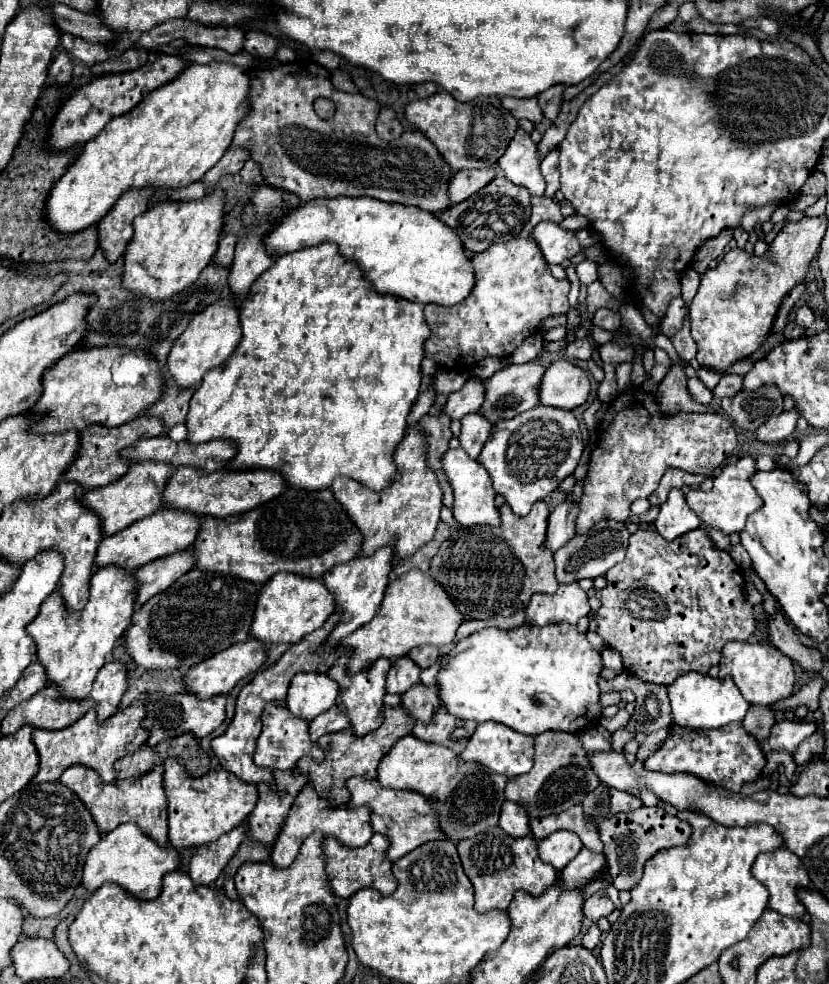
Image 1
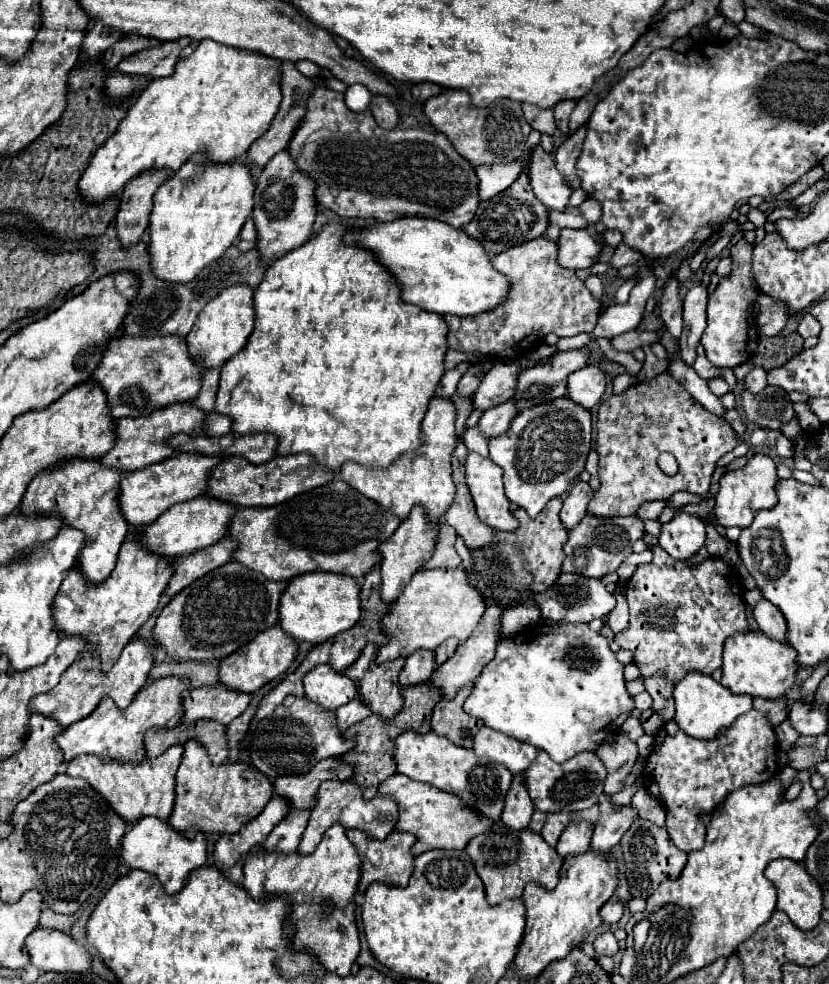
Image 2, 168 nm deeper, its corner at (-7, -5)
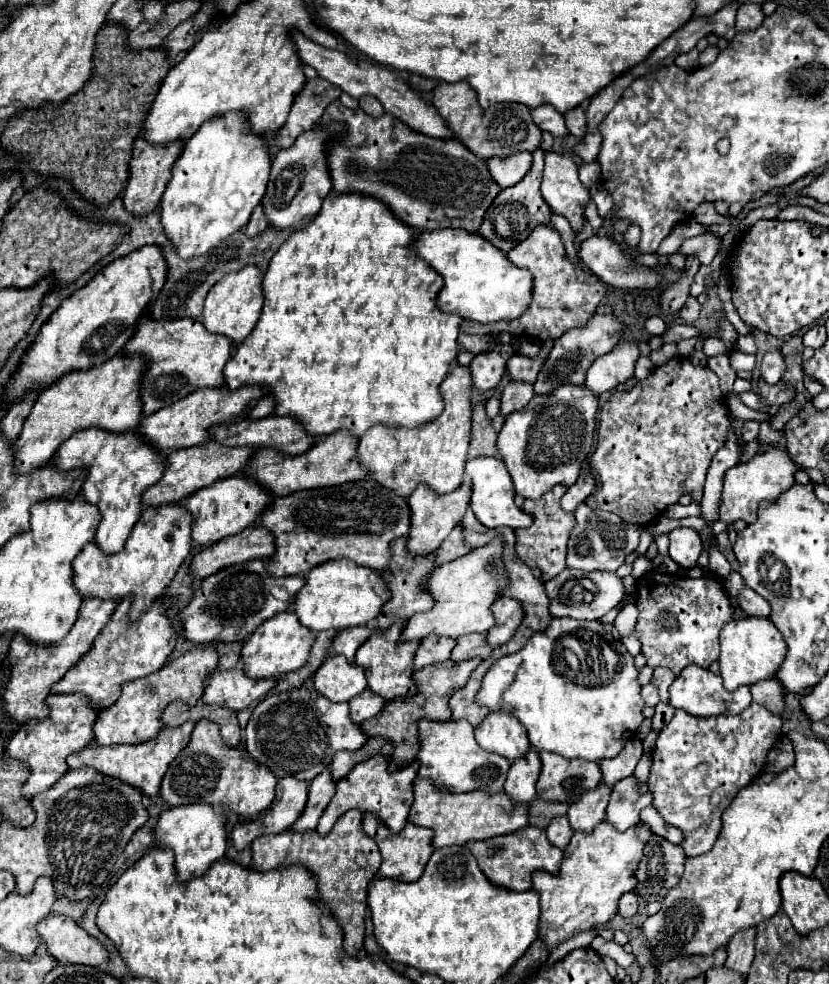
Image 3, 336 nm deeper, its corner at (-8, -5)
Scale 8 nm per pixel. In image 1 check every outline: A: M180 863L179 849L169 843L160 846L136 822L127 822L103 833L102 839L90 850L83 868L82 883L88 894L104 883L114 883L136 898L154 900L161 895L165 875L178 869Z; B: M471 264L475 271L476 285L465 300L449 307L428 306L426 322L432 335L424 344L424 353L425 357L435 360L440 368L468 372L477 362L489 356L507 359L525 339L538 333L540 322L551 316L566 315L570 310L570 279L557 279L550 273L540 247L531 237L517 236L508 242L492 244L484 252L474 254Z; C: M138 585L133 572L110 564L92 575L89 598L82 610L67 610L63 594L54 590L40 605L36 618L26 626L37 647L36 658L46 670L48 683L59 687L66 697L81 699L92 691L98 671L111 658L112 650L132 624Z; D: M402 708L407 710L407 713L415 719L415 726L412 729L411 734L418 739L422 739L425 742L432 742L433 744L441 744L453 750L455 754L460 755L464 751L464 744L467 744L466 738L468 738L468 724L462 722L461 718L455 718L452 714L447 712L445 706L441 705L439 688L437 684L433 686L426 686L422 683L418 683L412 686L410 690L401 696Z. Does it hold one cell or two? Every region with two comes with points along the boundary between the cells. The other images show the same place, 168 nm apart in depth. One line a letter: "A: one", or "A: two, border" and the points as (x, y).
A: one
B: one
C: one
D: two, border (440, 704), (427, 722), (415, 721)

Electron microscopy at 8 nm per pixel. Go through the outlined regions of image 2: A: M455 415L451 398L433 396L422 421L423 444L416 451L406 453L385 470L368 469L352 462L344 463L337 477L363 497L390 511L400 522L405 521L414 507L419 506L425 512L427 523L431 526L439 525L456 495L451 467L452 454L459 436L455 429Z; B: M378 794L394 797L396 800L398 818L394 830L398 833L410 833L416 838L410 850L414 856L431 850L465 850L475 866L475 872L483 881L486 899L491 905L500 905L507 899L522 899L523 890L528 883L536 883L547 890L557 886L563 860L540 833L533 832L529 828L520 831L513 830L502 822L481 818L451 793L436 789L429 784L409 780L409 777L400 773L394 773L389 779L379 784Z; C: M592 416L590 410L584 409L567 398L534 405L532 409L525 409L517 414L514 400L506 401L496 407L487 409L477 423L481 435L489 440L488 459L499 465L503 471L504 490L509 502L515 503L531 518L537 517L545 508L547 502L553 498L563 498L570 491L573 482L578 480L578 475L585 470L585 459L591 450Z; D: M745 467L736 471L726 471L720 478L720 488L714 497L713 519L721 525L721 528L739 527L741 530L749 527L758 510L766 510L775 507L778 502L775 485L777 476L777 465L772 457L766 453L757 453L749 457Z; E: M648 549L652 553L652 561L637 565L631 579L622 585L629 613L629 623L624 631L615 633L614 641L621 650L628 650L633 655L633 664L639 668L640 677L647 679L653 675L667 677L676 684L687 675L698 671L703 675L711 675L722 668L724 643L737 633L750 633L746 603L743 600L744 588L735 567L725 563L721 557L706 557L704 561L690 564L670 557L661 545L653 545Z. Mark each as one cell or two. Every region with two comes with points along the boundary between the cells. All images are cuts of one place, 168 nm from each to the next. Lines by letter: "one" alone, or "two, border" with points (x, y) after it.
A: one
B: two, border (494, 822), (491, 826), (477, 834), (464, 849)
C: two, border (518, 414), (510, 421), (502, 433), (493, 436), (489, 440)
D: one
E: one

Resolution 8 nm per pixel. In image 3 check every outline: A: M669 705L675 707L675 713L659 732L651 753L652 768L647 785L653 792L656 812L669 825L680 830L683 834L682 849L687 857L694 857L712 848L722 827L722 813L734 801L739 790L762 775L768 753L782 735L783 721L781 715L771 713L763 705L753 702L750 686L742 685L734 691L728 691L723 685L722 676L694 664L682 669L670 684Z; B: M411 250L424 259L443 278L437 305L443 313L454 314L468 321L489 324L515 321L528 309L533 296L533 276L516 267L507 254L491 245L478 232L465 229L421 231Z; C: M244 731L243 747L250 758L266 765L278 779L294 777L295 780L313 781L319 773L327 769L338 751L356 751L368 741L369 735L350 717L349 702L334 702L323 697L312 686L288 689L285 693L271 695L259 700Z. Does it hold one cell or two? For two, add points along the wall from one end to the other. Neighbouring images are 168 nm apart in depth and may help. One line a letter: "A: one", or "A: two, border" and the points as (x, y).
A: two, border (752, 702), (738, 714), (696, 716), (691, 715), (683, 708), (675, 709)
B: one
C: one

